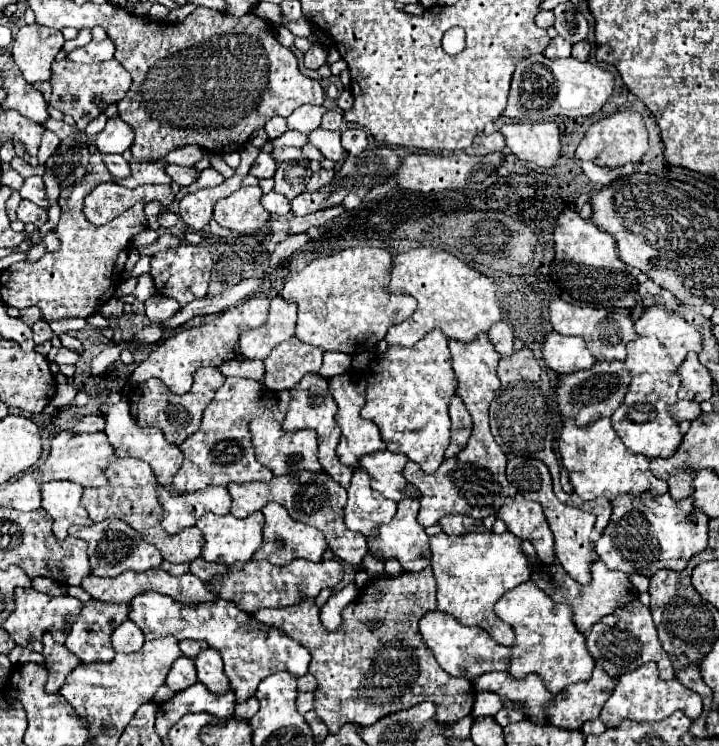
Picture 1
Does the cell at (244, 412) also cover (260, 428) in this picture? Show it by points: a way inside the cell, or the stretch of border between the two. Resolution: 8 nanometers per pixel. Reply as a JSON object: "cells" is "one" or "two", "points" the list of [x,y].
{"cells":"two","points":[[271,393],[264,411],[258,418],[249,423],[248,428],[257,461],[268,467],[274,473],[274,476]]}

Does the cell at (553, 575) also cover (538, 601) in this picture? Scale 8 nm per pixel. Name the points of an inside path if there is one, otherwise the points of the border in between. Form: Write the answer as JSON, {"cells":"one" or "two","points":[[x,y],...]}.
{"cells":"two","points":[[530,580],[540,586],[555,601],[570,605],[573,608],[573,623],[575,623],[575,627],[585,634]]}

